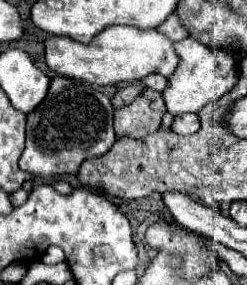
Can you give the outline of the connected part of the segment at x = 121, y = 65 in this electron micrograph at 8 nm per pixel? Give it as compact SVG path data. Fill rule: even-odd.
M107 27L99 31L91 43L83 45L69 37L47 37L45 39L45 63L51 71L79 79L93 85L115 85L121 81L141 81L151 73L171 77L179 65L173 41L157 33L157 29L139 31L133 27Z

